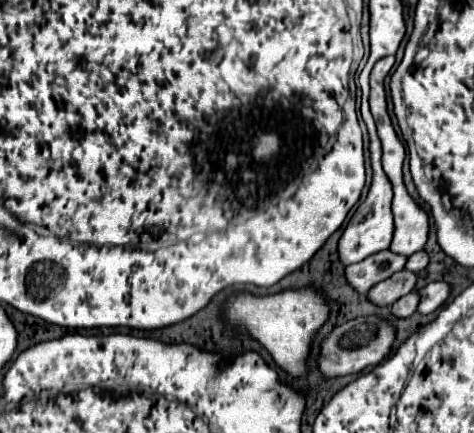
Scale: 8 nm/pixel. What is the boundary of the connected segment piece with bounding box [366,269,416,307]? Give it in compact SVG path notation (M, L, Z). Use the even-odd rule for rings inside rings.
M402 269L402 271L394 273L392 277L388 277L388 279L376 283L376 285L366 293L366 297L368 297L370 303L374 303L374 305L378 305L378 307L388 307L388 305L392 305L394 301L398 301L400 297L408 295L408 293L414 289L414 285L416 285L416 273Z

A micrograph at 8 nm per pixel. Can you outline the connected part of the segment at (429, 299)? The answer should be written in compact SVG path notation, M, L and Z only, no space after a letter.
M436 281L436 283L428 283L418 293L420 293L420 303L418 303L416 311L420 315L430 315L438 307L444 305L444 301L448 299L448 293L450 293L450 285L442 283L442 281Z

